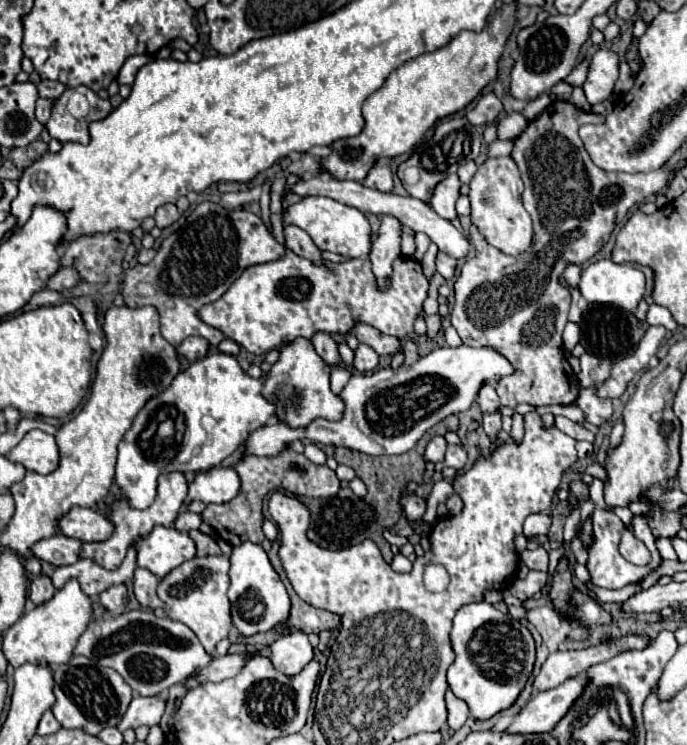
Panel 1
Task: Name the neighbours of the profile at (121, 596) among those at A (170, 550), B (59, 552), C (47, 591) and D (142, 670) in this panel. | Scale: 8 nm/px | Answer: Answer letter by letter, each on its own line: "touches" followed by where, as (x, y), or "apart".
A: apart
B: apart
C: apart
D: touches (116, 615)

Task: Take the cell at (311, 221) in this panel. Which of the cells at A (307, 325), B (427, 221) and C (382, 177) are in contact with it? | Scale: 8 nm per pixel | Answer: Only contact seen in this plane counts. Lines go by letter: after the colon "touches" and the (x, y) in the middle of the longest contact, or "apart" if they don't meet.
A: touches (358, 257)
B: touches (337, 201)
C: apart

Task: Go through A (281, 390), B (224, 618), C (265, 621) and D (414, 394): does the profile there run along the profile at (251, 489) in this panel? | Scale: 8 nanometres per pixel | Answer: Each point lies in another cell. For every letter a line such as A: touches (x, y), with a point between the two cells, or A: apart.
A: apart
B: touches (228, 543)
C: touches (252, 542)
D: touches (266, 455)

